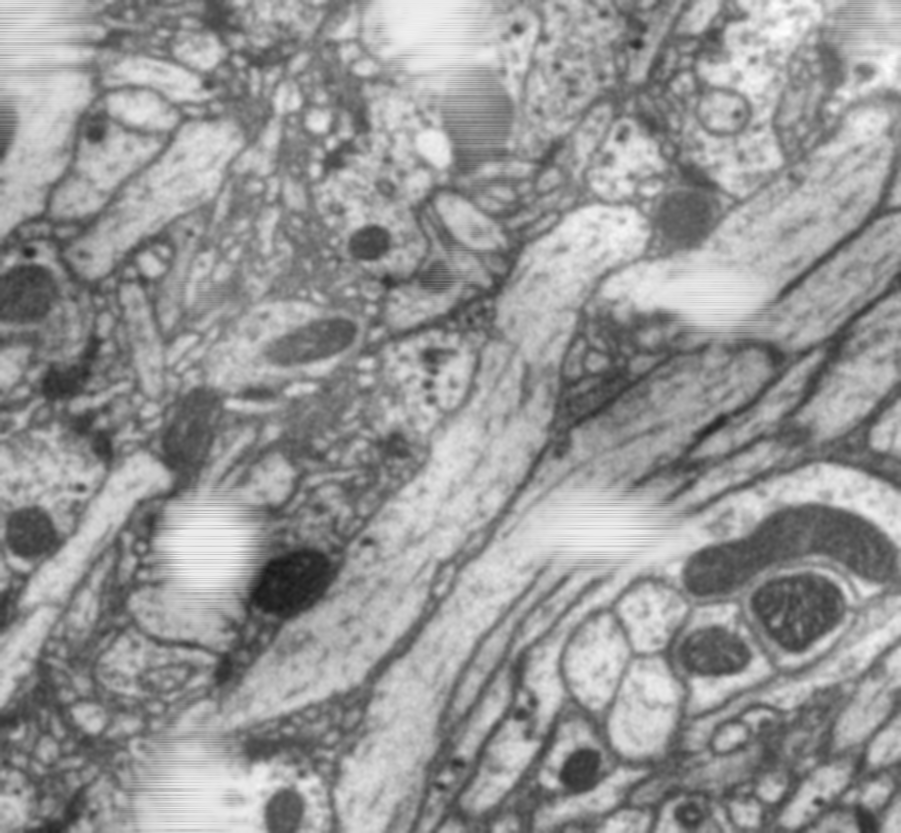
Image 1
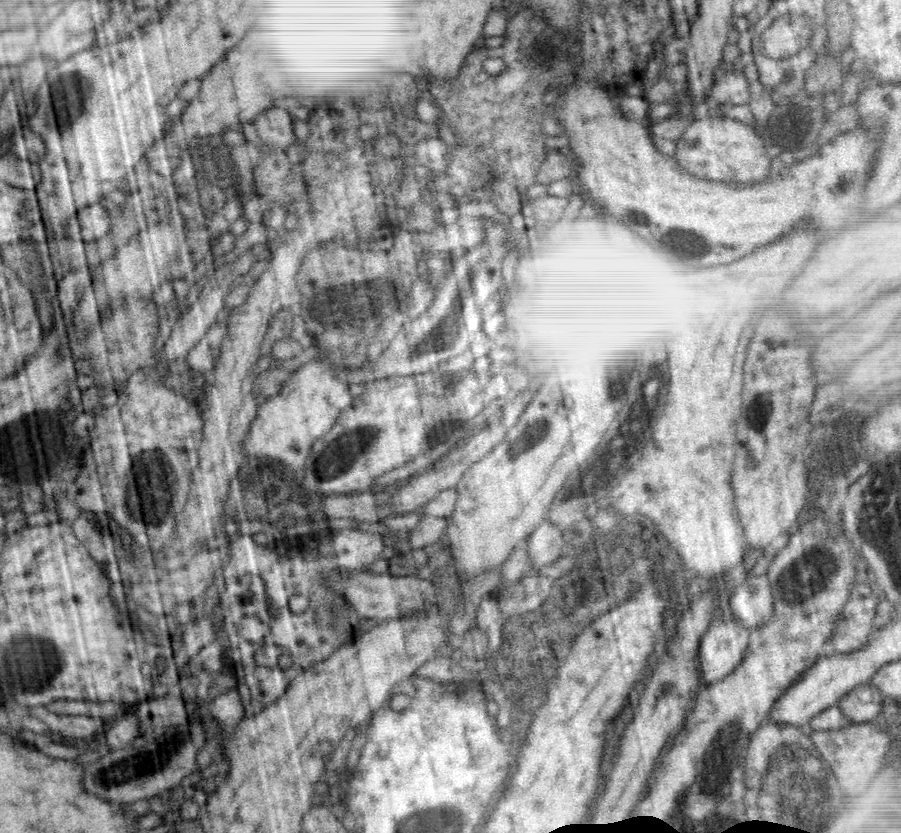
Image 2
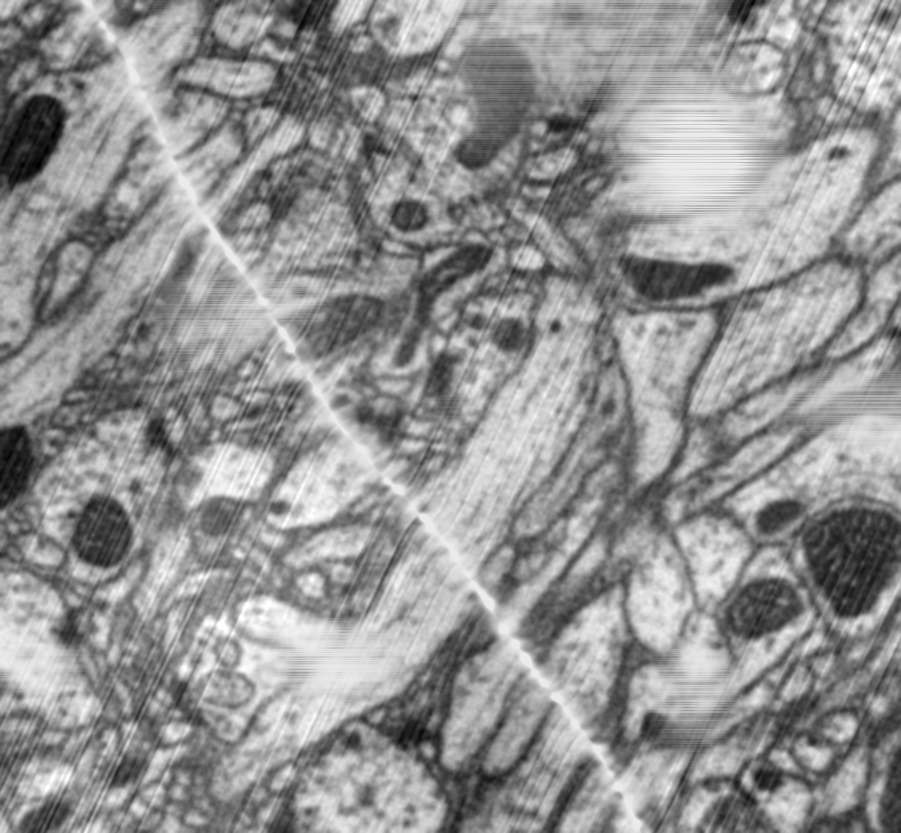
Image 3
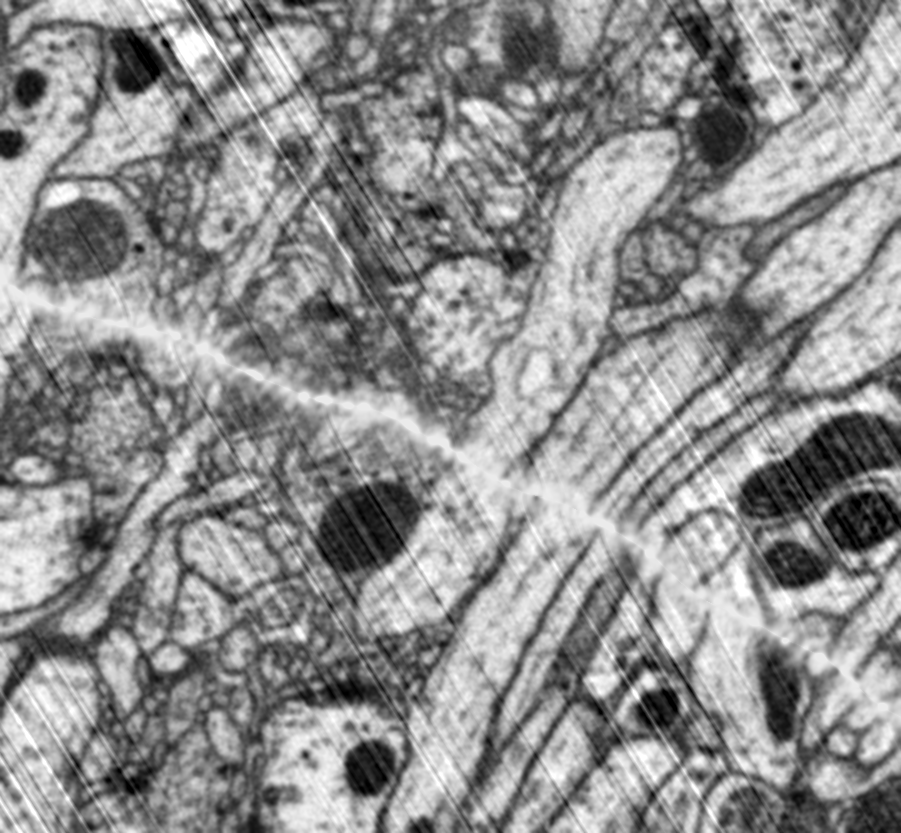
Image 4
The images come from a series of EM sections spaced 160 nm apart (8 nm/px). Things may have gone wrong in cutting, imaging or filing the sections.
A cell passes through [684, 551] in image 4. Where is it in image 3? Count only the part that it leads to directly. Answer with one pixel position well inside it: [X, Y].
[716, 549]

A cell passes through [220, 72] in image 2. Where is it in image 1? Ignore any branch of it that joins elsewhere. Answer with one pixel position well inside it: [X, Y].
[107, 154]

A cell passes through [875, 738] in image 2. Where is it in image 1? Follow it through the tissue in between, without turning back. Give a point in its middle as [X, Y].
[682, 822]

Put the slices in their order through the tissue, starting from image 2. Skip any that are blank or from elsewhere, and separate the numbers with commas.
2, 3, 1, 4

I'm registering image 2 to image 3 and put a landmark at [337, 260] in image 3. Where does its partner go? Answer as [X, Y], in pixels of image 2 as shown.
[382, 233]

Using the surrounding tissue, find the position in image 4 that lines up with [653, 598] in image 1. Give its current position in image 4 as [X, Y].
[715, 517]

